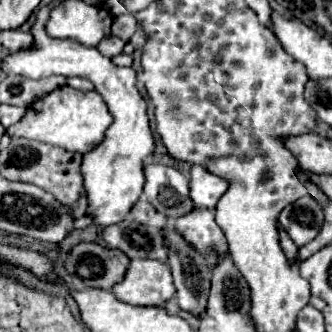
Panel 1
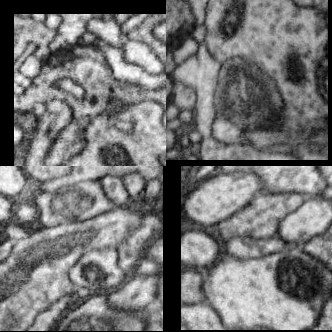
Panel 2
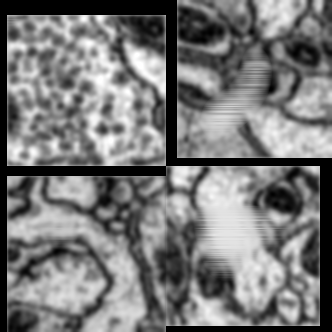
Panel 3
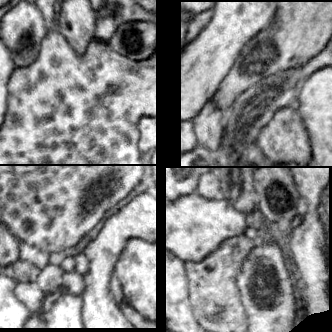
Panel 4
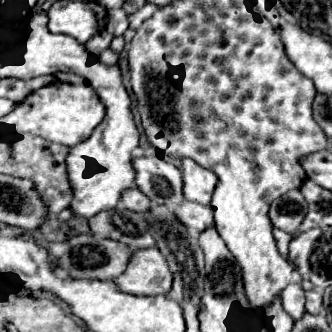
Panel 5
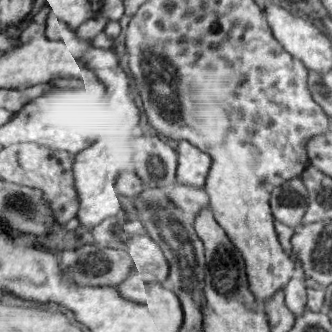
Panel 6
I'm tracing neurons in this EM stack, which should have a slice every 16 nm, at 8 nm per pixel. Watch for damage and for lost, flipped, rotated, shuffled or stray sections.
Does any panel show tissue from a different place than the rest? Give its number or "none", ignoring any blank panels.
2

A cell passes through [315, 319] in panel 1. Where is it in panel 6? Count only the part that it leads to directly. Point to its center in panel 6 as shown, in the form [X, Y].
[296, 293]

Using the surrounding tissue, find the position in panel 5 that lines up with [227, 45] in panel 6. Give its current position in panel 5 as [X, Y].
[232, 59]

